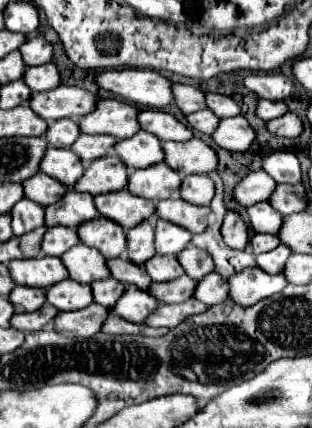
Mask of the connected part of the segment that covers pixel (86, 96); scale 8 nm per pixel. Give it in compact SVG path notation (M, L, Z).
M59 86L49 92L33 92L31 108L47 122L91 114L99 102L97 94L79 86Z

